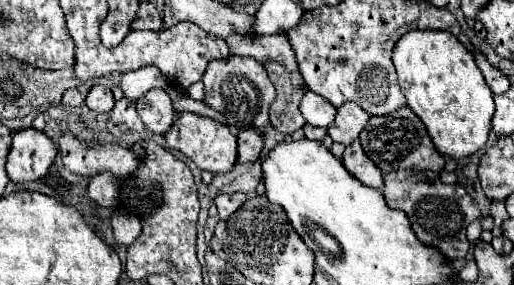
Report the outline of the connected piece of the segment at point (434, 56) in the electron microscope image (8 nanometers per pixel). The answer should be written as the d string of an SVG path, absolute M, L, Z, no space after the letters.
M410 30L398 40L392 60L408 106L424 122L442 156L460 160L486 144L494 116L494 94L484 82L474 56L454 34L442 30Z

